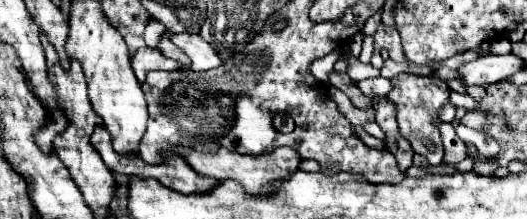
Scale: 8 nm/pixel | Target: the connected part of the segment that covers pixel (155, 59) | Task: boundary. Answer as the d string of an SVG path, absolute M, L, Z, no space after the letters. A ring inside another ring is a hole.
M143 48L137 50L133 56L133 72L137 76L137 80L143 84L147 72L151 70L177 70L177 62L165 58L157 48Z

